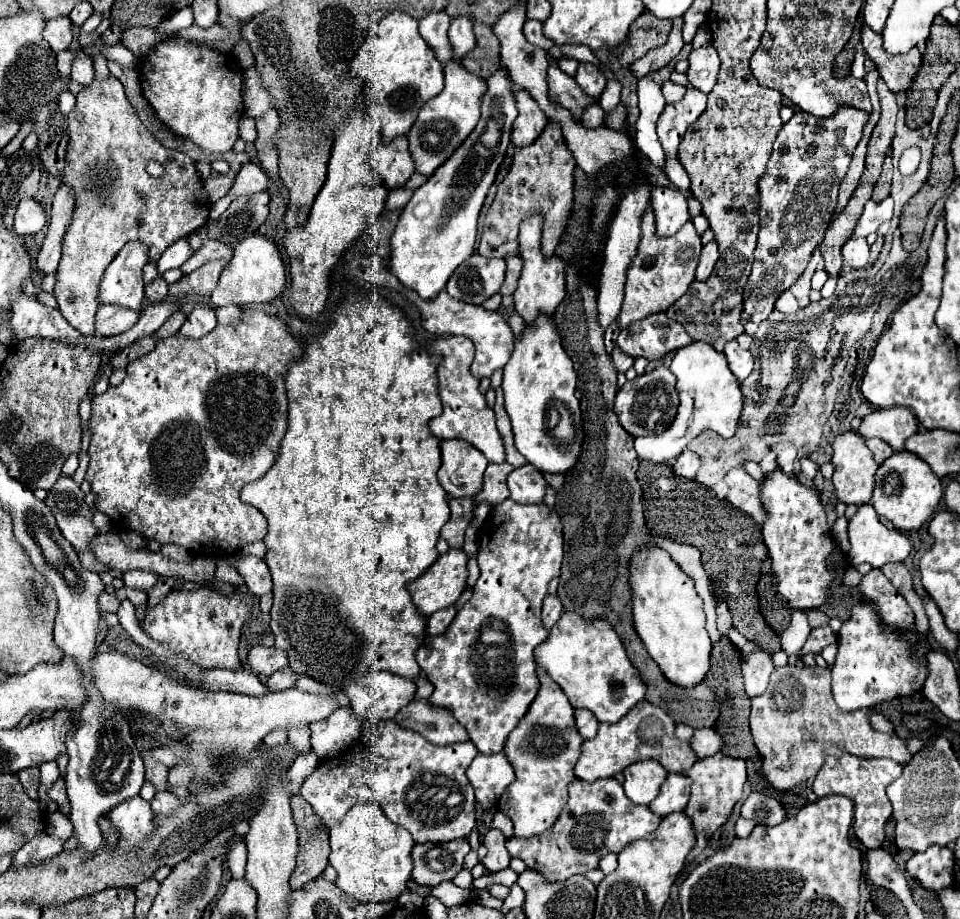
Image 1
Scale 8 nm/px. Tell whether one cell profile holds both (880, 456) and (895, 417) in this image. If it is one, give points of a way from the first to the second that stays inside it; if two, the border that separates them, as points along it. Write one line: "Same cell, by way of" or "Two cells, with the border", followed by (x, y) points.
Two cells, with the border (866, 440), (872, 438), (882, 439), (883, 441), (885, 441), (885, 443), (888, 443), (896, 452)

